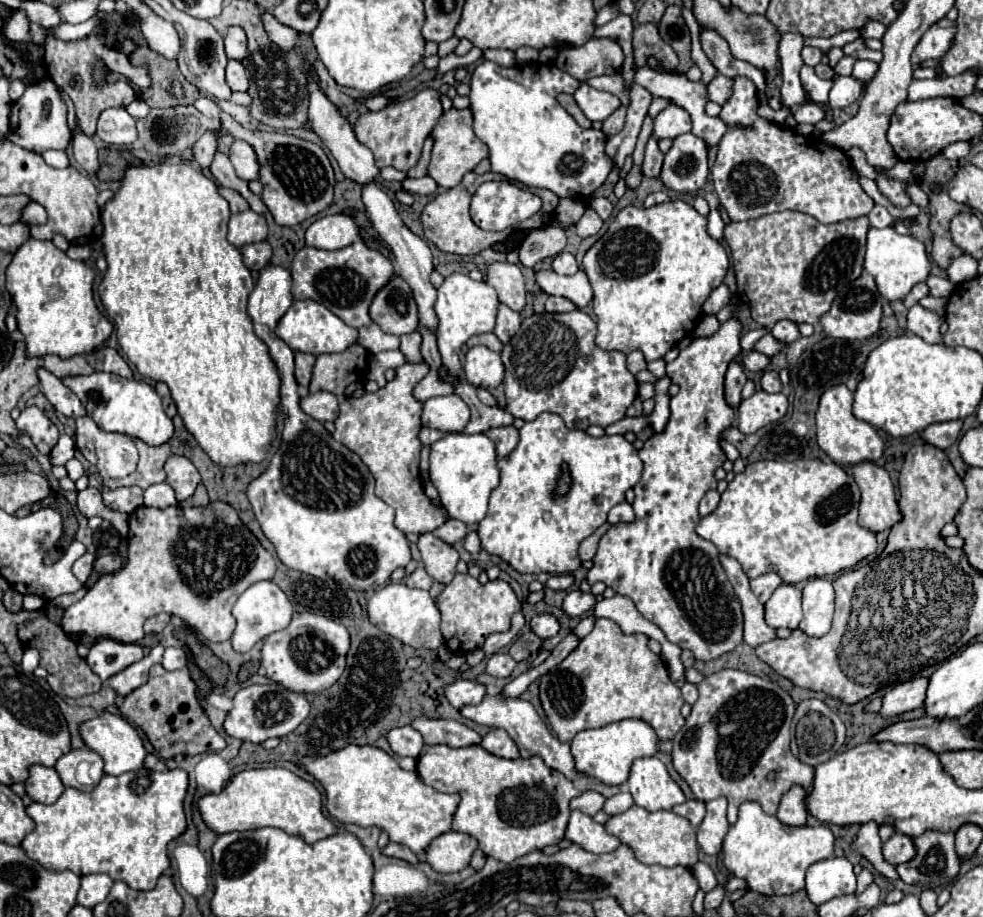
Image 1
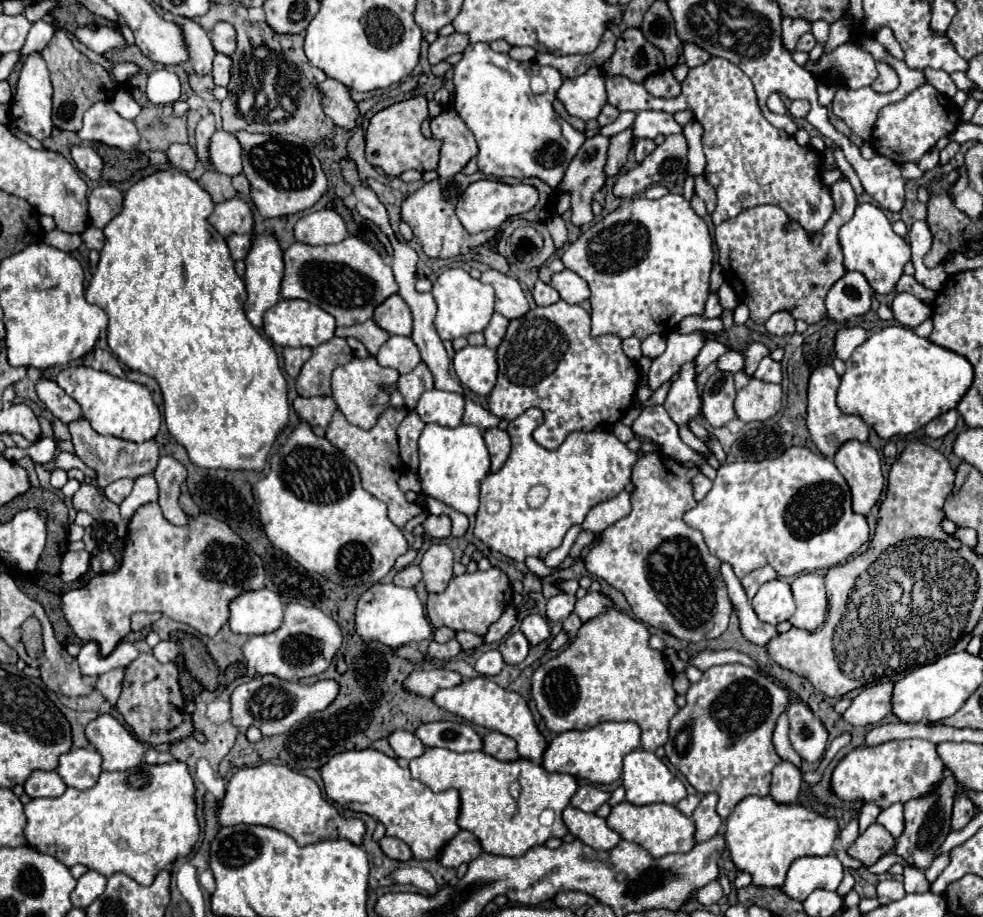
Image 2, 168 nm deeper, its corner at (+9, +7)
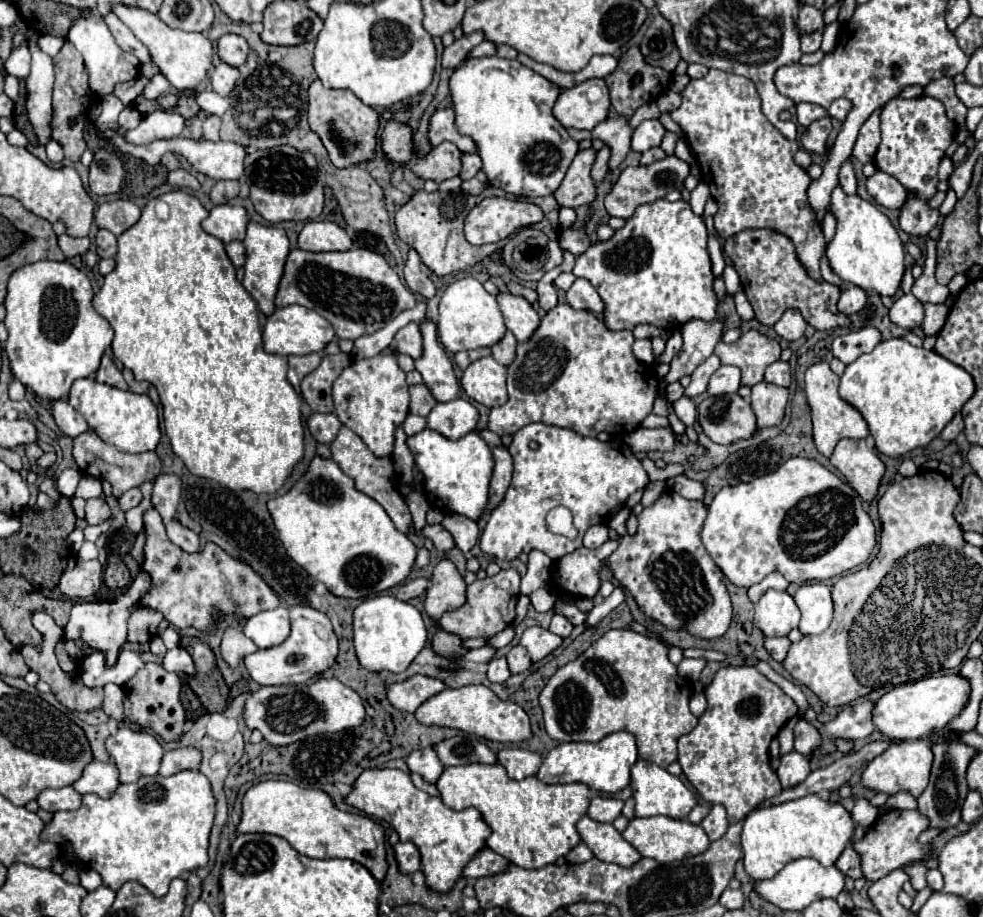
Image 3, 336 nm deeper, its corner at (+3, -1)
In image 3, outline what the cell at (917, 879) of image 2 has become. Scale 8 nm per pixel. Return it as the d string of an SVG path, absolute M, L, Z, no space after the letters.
M886 811L880 815L872 825L870 831L864 835L862 841L854 843L854 849L862 855L862 871L868 881L878 881L884 877L884 863L906 863L904 869L910 875L910 883L916 891L924 889L926 883L926 867L922 865L930 845L920 845L916 837L926 829L926 819L918 815L918 811Z

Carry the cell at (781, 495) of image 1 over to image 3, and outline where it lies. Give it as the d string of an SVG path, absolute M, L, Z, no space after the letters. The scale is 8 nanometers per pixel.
M790 457L774 473L748 483L722 487L708 505L708 517L700 529L702 543L722 573L738 587L752 587L768 573L778 571L790 583L824 581L842 575L868 561L876 545L876 529L862 507L860 495L838 475L806 457Z

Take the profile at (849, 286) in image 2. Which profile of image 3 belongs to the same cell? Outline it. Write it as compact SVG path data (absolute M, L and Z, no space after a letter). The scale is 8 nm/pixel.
M848 285L846 291L842 291L840 301L838 301L838 311L844 315L852 315L862 311L868 305L868 297L866 291L856 287L856 285Z

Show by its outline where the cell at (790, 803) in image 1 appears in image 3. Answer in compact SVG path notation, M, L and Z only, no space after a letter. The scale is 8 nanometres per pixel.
M792 751L788 755L784 755L780 759L780 765L778 765L778 779L782 783L784 789L792 789L796 785L800 785L808 773L810 773L810 765L808 765L808 757Z

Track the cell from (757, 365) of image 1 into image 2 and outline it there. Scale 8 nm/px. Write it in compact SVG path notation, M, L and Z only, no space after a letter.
M726 351L720 359L718 359L718 369L720 371L728 371L728 373L738 373L744 367L744 357L738 351Z

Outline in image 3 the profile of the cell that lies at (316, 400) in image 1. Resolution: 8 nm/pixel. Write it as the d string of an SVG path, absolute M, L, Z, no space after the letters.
M312 413L308 417L308 429L318 443L330 445L340 427L342 427L342 423L334 413Z

